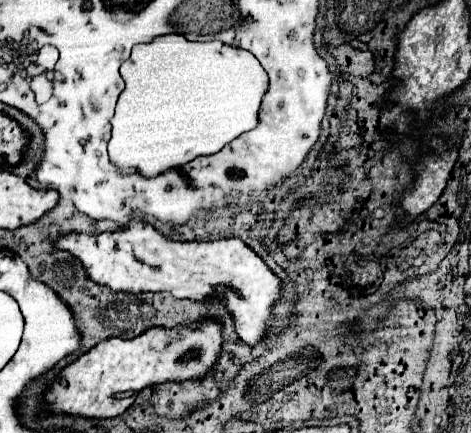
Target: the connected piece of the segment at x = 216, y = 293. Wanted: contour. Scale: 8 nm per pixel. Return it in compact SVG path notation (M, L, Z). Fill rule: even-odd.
M140 218L130 220L124 228L118 228L114 232L102 232L102 234L66 234L54 242L54 248L70 252L76 256L86 274L100 284L106 284L112 290L122 292L170 292L174 298L188 298L194 302L224 302L228 312L234 318L234 330L240 340L244 340L250 346L256 346L264 338L264 322L270 316L272 304L280 298L280 278L272 274L272 270L264 264L264 260L248 248L238 238L228 240L214 240L214 242L176 242L162 232L158 232L150 222L144 222Z

